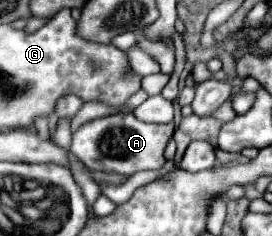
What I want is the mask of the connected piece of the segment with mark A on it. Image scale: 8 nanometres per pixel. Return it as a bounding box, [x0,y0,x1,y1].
[73,114,171,176]

